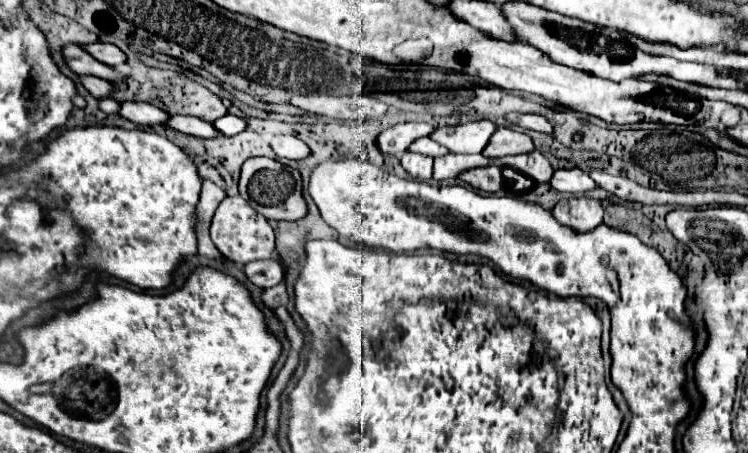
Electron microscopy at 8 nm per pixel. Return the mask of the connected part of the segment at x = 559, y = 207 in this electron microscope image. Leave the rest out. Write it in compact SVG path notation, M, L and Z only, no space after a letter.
M587 196L559 200L551 210L551 214L559 224L569 226L577 232L589 232L603 222L601 202Z

